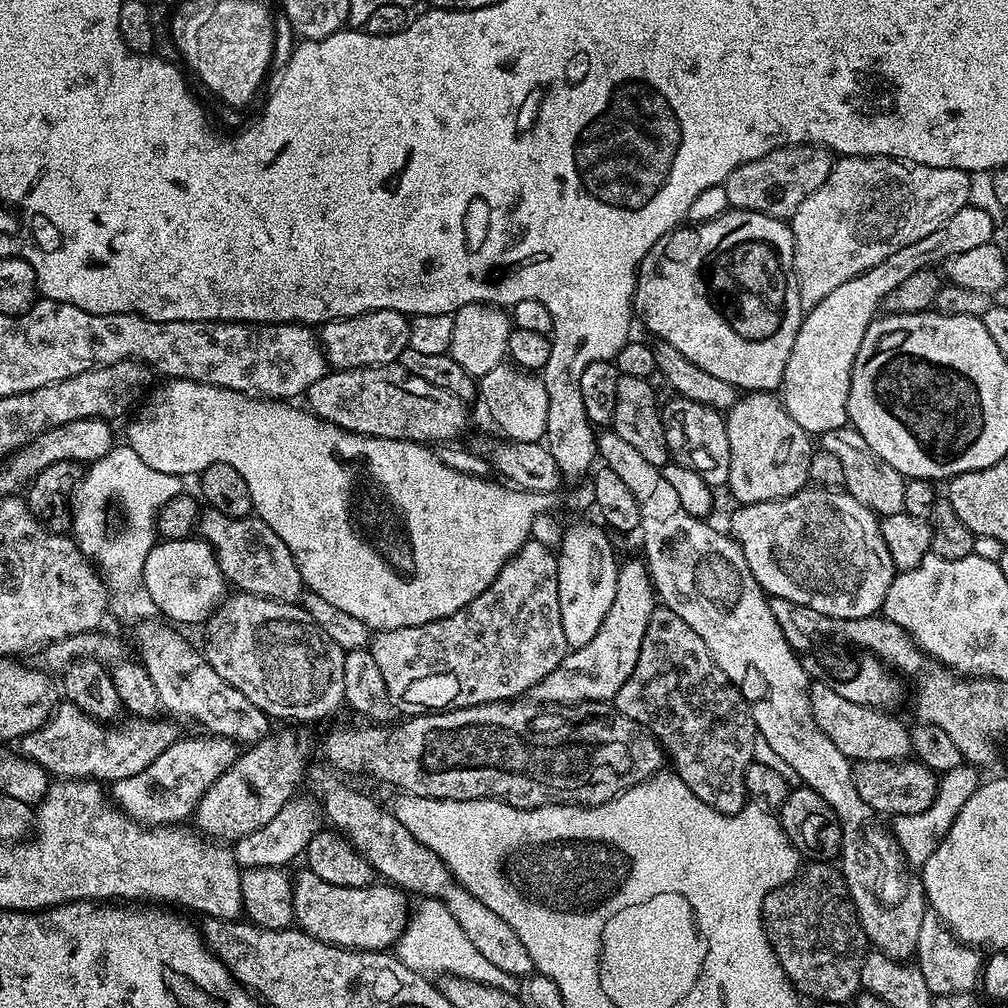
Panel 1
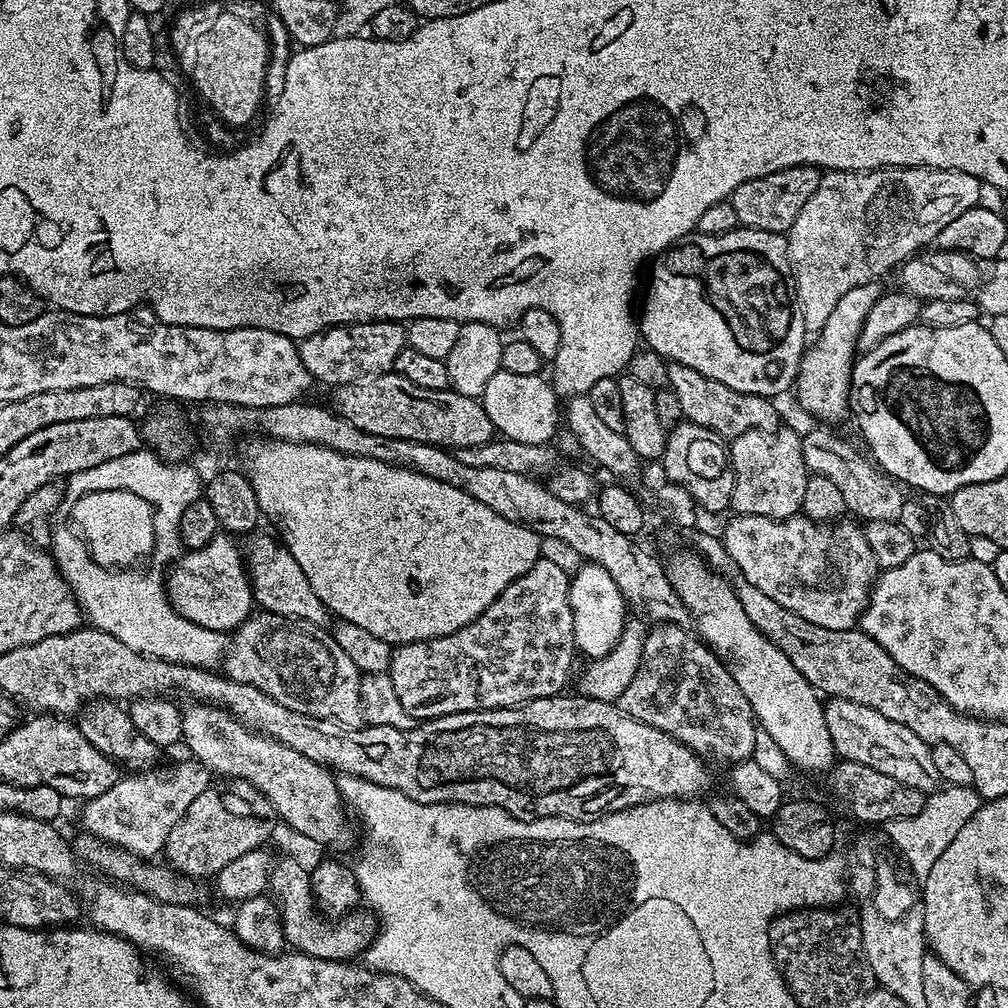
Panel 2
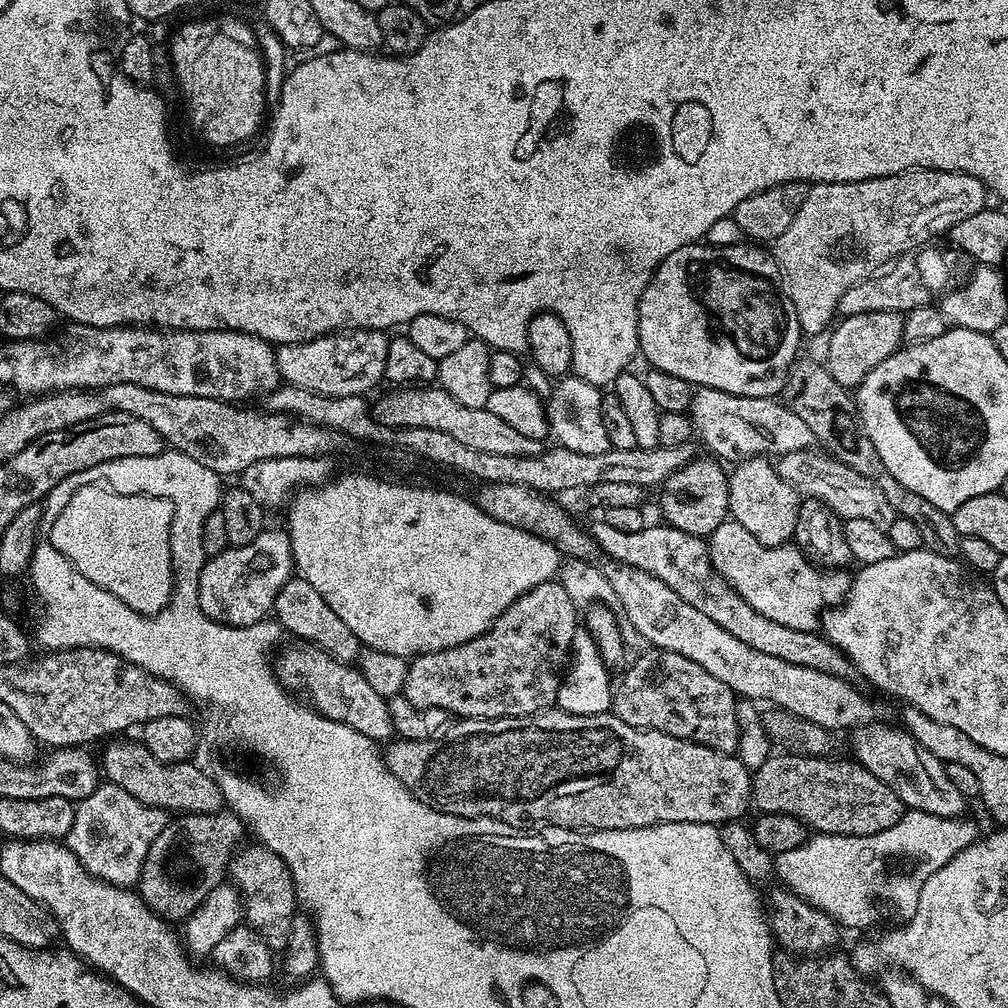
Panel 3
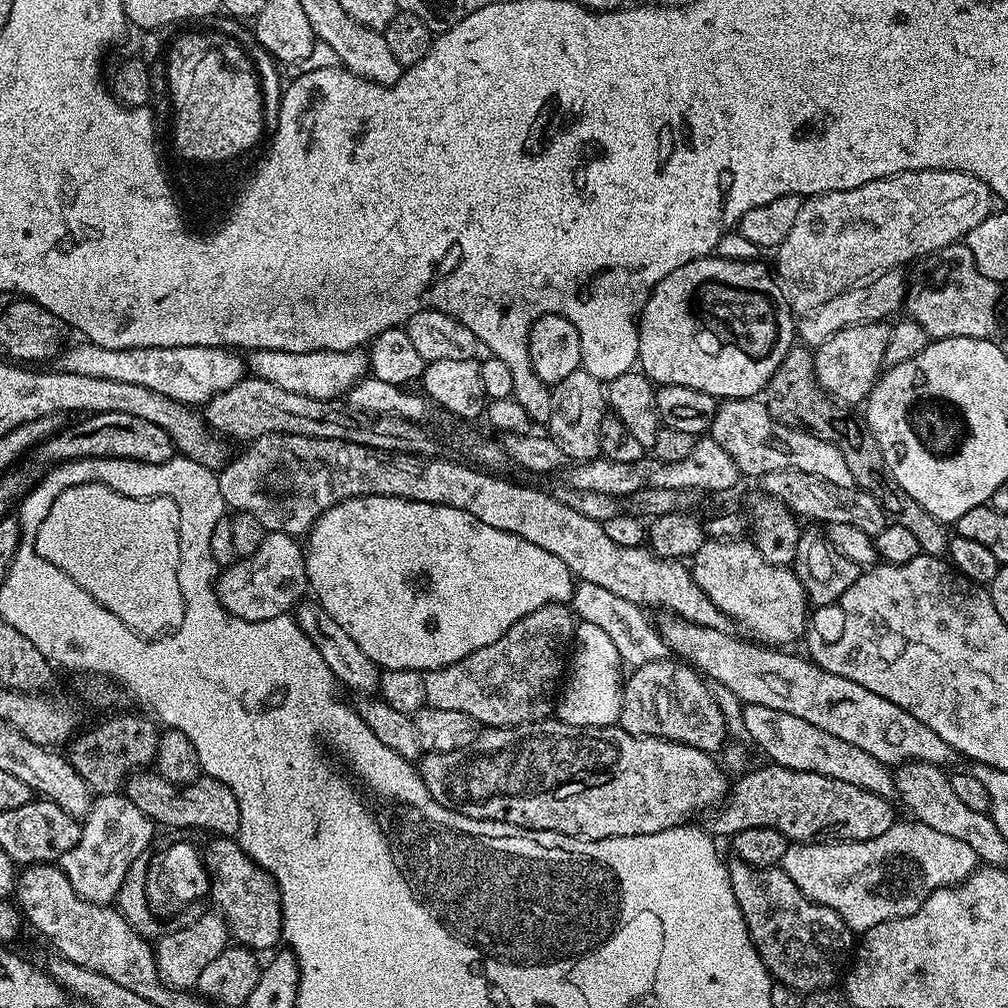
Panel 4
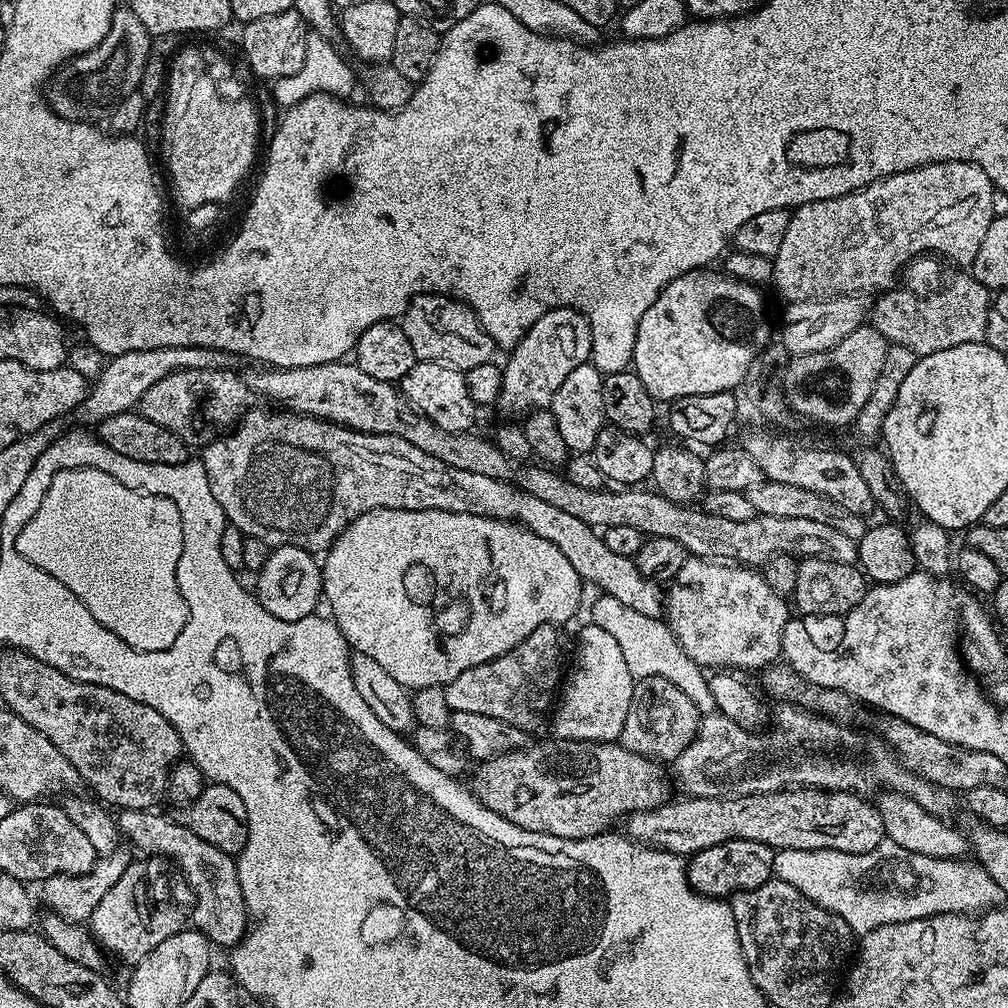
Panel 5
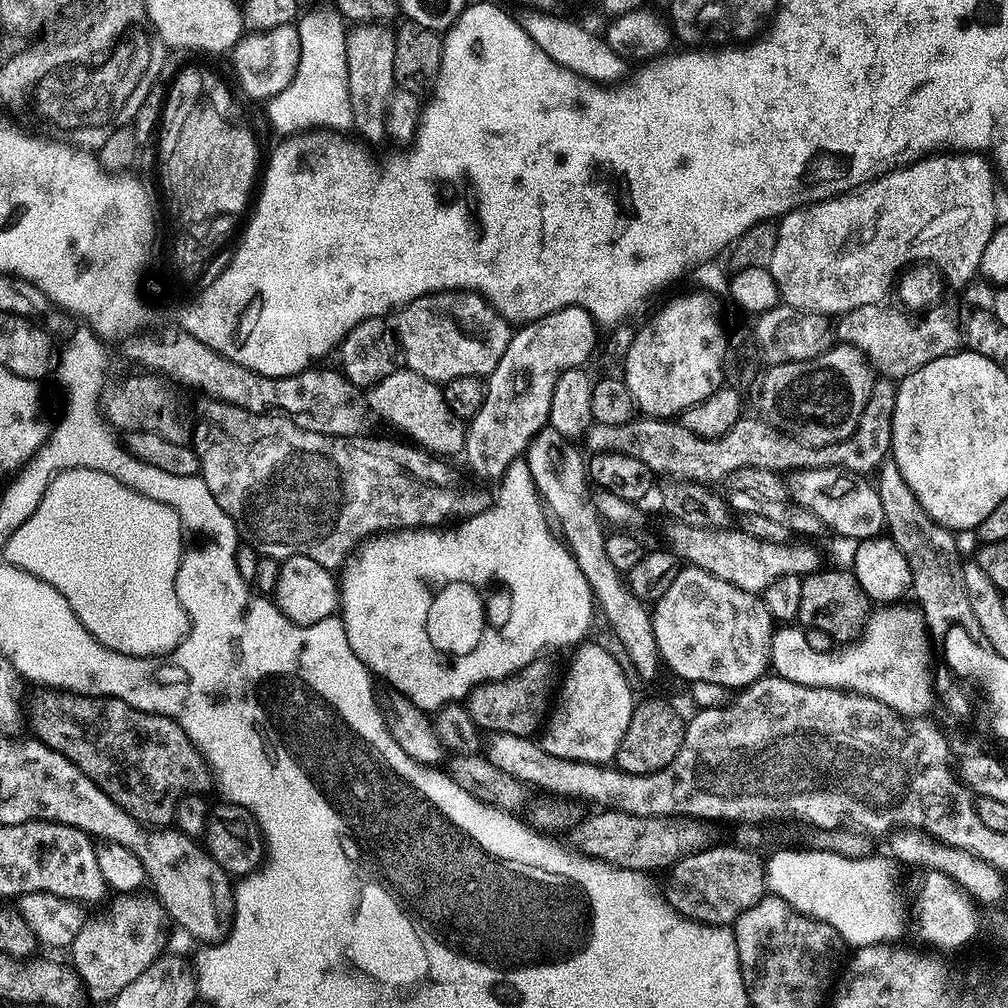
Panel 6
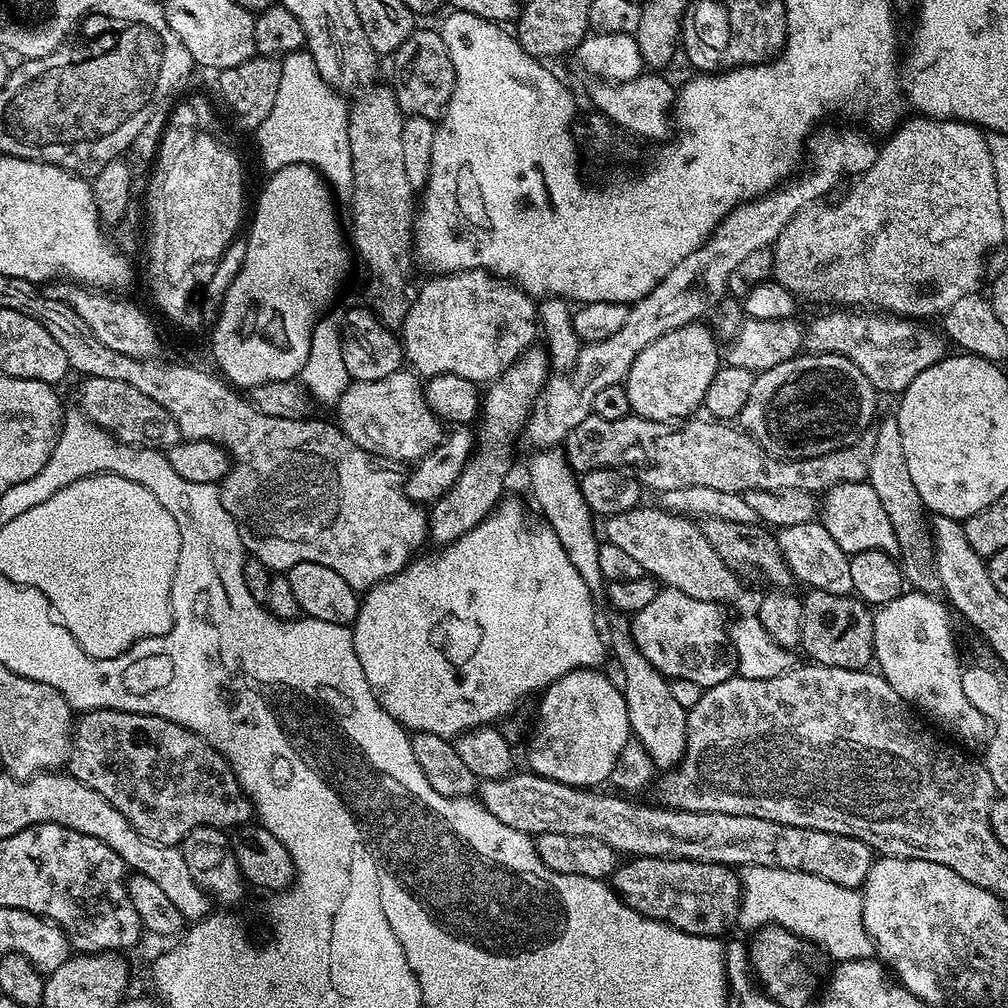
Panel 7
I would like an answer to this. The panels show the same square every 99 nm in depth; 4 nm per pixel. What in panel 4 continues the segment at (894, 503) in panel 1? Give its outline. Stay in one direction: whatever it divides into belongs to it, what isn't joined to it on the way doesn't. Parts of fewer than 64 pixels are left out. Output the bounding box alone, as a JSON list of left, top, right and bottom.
[759,468,889,538]

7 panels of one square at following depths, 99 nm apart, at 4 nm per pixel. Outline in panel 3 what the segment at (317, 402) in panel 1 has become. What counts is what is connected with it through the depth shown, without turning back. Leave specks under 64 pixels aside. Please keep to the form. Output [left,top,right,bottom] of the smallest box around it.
[371,386,544,457]

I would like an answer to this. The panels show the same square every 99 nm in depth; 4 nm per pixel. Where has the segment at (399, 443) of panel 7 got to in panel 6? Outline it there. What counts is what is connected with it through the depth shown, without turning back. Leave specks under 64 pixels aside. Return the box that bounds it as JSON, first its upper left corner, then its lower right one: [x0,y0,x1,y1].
[366,367,467,456]

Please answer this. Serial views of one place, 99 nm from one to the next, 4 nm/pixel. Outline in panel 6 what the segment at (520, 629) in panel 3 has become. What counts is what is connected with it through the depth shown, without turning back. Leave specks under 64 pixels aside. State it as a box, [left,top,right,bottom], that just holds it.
[468,658,554,737]

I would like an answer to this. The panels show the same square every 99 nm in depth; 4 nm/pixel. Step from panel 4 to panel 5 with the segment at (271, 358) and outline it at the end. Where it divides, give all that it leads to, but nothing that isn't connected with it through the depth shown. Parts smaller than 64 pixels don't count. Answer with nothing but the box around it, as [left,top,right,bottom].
[70,347,242,428]

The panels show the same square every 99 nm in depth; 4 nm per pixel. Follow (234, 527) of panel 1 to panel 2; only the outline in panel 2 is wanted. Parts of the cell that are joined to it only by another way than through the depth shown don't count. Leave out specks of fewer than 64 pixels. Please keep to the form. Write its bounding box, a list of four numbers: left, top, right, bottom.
[246,534,330,625]

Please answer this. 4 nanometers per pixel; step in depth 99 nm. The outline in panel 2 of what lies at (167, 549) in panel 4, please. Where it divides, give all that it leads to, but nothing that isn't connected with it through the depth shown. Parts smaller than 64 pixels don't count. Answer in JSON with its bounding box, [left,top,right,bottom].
[71,490,156,570]

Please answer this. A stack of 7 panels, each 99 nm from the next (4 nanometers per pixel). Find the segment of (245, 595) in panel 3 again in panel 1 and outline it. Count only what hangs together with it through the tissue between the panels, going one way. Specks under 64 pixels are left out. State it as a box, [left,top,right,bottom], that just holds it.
[143,538,226,625]

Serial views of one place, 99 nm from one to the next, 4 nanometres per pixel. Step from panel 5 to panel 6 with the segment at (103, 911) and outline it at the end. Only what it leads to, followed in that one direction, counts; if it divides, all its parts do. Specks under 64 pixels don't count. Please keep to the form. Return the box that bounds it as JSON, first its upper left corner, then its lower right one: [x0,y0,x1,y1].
[68,894,165,1003]

